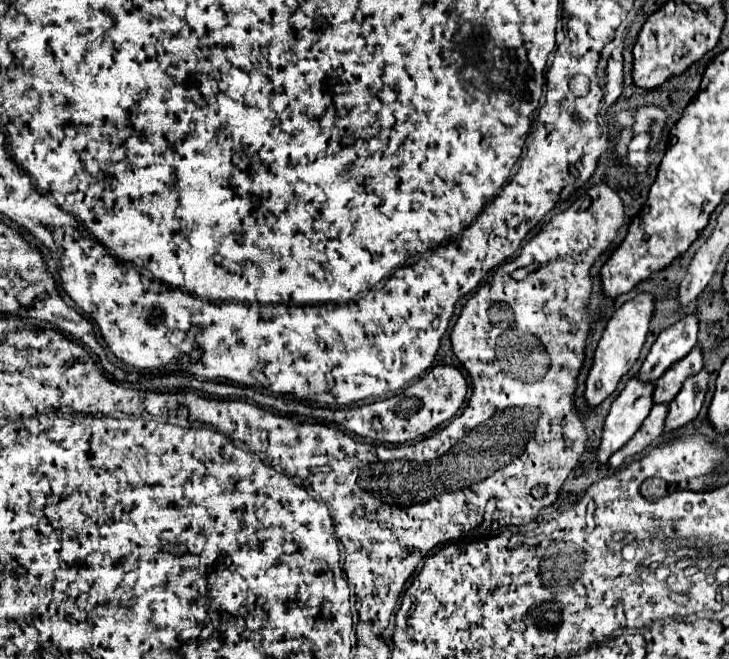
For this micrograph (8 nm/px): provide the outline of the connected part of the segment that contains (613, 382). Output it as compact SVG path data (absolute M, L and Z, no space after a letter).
M641 292L635 298L627 300L621 308L615 310L611 320L605 326L605 332L597 344L593 366L587 376L587 388L585 388L585 398L591 406L601 404L609 394L615 392L619 380L631 370L631 366L637 362L641 348L645 344L647 332L649 332L649 322L655 312L655 296Z

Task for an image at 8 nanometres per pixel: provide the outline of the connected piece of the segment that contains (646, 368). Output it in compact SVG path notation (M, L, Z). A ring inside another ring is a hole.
M695 314L685 316L667 330L663 330L657 336L655 344L651 346L651 352L645 358L637 376L643 382L645 380L655 382L657 378L661 378L671 368L671 364L687 356L689 350L697 344L697 332L699 332L699 320L695 320Z

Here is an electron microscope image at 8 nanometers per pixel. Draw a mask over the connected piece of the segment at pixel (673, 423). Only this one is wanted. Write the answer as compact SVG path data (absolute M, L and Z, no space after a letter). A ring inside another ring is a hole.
M701 370L699 374L689 376L683 382L681 392L671 400L671 408L669 408L669 416L667 416L667 424L665 424L667 432L673 432L697 418L697 414L703 406L703 400L705 400L705 392L695 394L695 384L699 384L705 390L707 382L709 382L707 370Z

